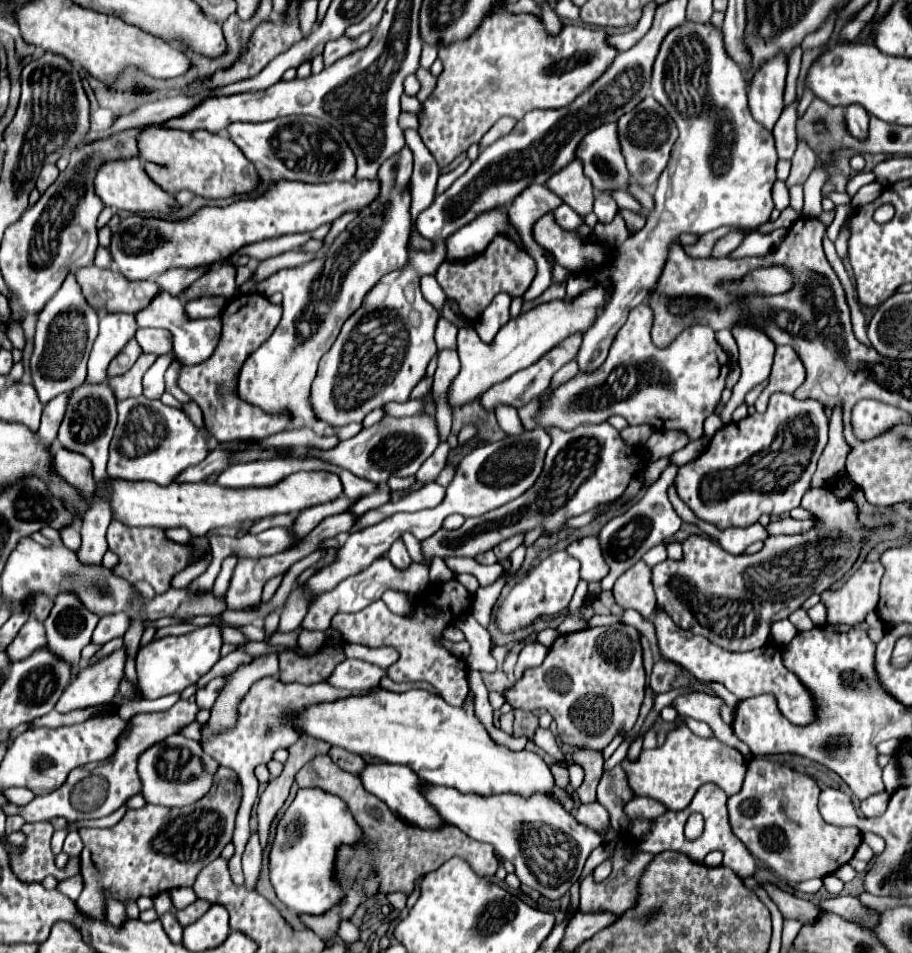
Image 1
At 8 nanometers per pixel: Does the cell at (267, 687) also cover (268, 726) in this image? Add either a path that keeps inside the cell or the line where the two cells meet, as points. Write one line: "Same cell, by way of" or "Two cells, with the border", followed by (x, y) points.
Same cell, by way of (262, 707)

